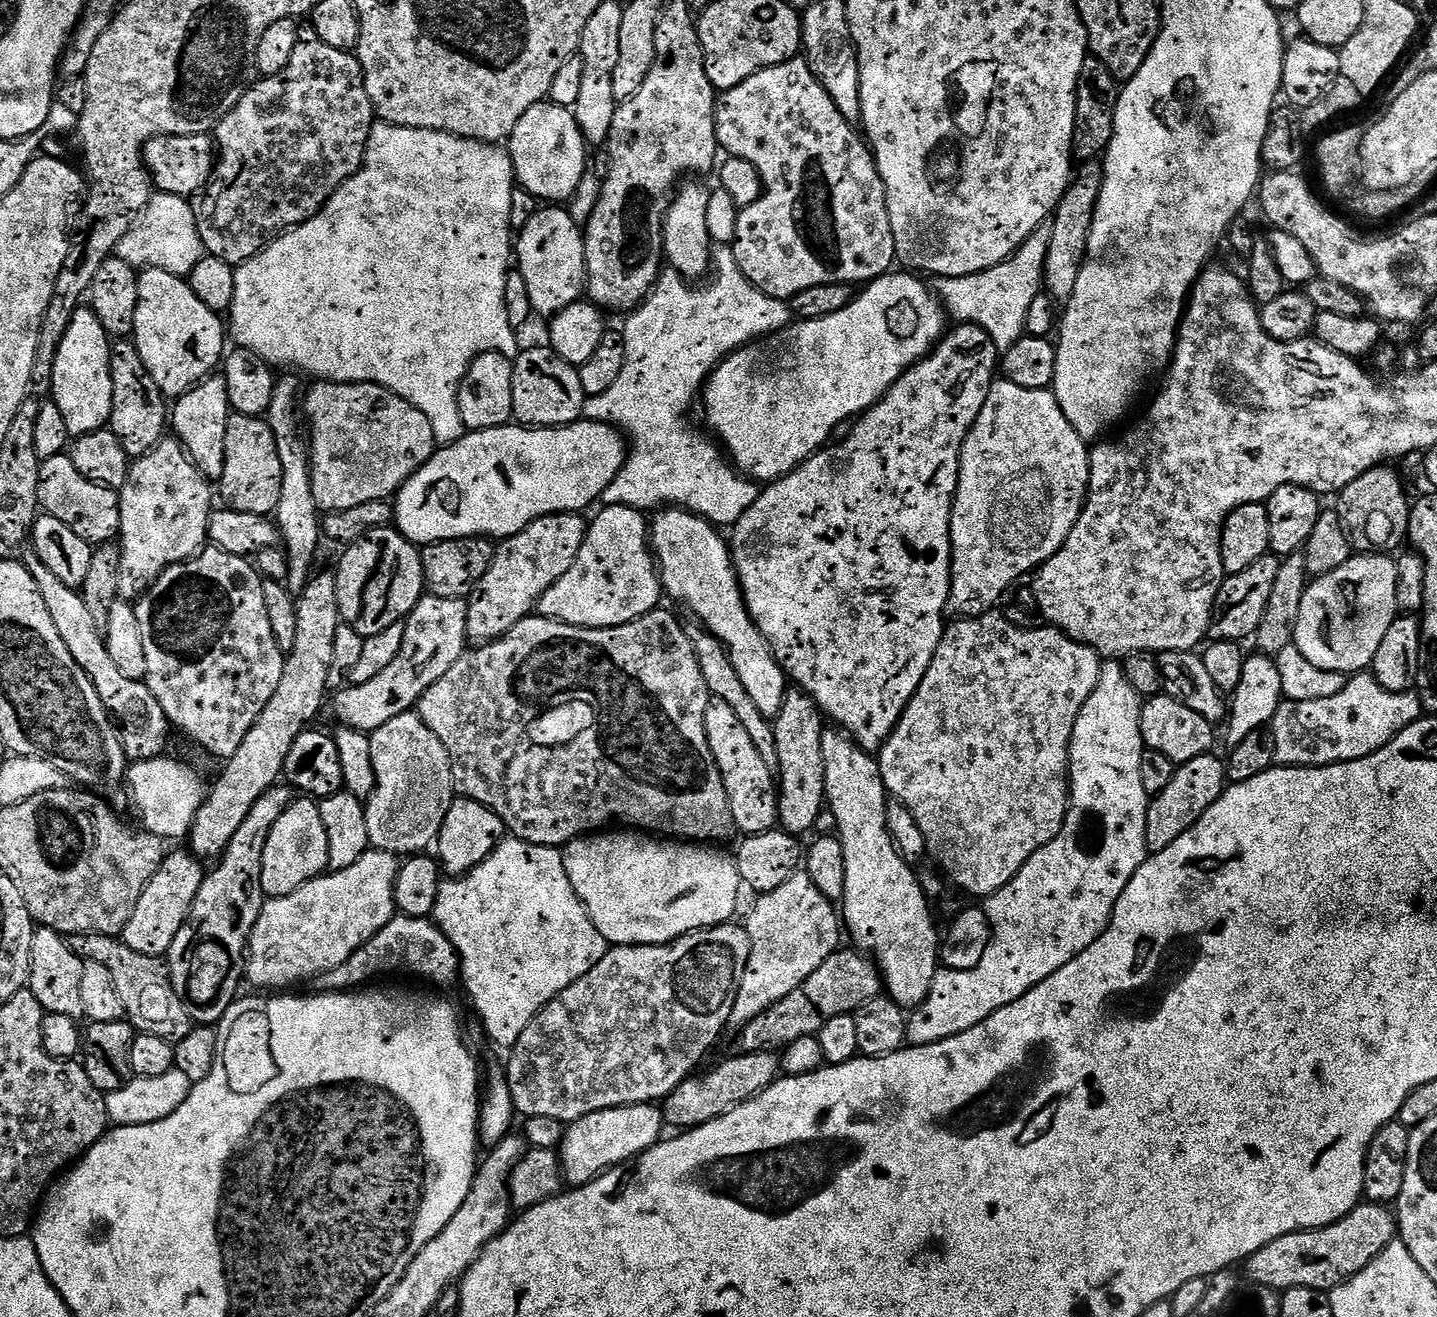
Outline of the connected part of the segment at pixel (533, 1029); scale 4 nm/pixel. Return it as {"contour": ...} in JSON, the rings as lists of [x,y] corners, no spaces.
{"contour":[[[736,922],[716,924],[712,928],[702,928],[698,932],[688,932],[685,936],[679,936],[671,944],[622,944],[612,946],[605,951],[604,956],[589,972],[578,982],[566,986],[566,990],[559,992],[522,1030],[518,1042],[507,1053],[508,1068],[506,1075],[512,1106],[521,1117],[537,1116],[538,1118],[552,1118],[561,1122],[571,1122],[582,1118],[591,1112],[617,1108],[623,1104],[647,1104],[649,1102],[663,1101],[677,1085],[683,1080],[689,1079],[697,1071],[700,1059],[711,1050],[720,1036],[720,1031],[728,1024],[732,1016],[732,1007],[736,1000],[728,996],[732,992],[732,983],[738,980],[738,969],[748,959],[748,952],[752,949],[752,943],[748,937],[747,927],[736,925]]]}

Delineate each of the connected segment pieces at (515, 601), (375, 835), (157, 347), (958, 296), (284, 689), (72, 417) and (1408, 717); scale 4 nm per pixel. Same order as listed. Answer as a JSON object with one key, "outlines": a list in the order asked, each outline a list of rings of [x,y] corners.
{"outlines":[[[[562,512],[555,516],[543,516],[534,523],[527,524],[517,536],[507,537],[503,541],[504,545],[496,548],[496,557],[492,560],[490,570],[486,570],[483,578],[476,583],[474,591],[471,593],[468,605],[468,638],[472,642],[487,642],[496,640],[504,636],[518,622],[525,620],[527,616],[533,615],[534,609],[539,605],[540,595],[570,566],[574,566],[574,558],[578,558],[578,550],[582,550],[584,536],[588,533],[588,524],[583,515],[574,512]]],[[[415,711],[404,712],[398,718],[390,718],[386,726],[371,733],[370,752],[376,775],[376,788],[366,800],[366,830],[369,845],[378,852],[393,852],[398,858],[411,858],[424,854],[440,837],[442,822],[454,799],[452,759],[446,746],[426,726]]],[[[145,268],[139,273],[138,310],[134,314],[134,343],[146,370],[150,370],[150,378],[158,382],[161,392],[168,398],[185,396],[191,388],[207,380],[221,367],[225,355],[226,342],[225,321],[216,317],[217,309],[213,305],[202,302],[192,289],[191,283],[183,276],[162,270],[161,268]]],[[[1040,234],[1032,236],[1008,260],[1003,260],[998,266],[975,272],[969,276],[941,276],[935,281],[934,292],[941,305],[946,309],[953,321],[977,324],[994,342],[997,350],[1014,346],[1026,332],[1026,318],[1030,314],[1030,306],[1034,297],[1041,295],[1042,281],[1044,278],[1044,263],[1048,253],[1048,241]]],[[[317,571],[296,600],[296,631],[290,636],[292,652],[290,648],[284,662],[282,682],[278,682],[278,690],[274,694],[274,698],[270,698],[270,702],[266,702],[266,710],[262,710],[262,714],[258,714],[258,722],[254,722],[254,726],[250,726],[250,734],[246,734],[246,738],[242,740],[242,746],[238,746],[234,755],[227,757],[226,764],[228,766],[224,770],[224,777],[217,782],[213,792],[211,789],[205,795],[204,804],[198,810],[192,823],[190,850],[201,861],[213,860],[212,862],[216,862],[223,857],[234,834],[238,834],[238,828],[246,822],[246,818],[254,810],[254,804],[262,798],[262,794],[266,794],[271,788],[276,787],[278,781],[283,777],[286,754],[290,754],[290,746],[294,746],[294,742],[311,725],[308,723],[323,708],[325,711],[326,697],[329,695],[330,668],[334,662],[335,634],[341,622],[335,575],[331,571],[329,573]]],[[[91,307],[77,308],[59,348],[56,349],[50,385],[51,399],[58,410],[62,410],[62,418],[66,418],[69,437],[97,432],[112,419],[112,345],[108,331],[104,329],[102,322],[98,322]]],[[[1356,674],[1345,683],[1338,694],[1330,698],[1318,698],[1310,702],[1284,700],[1277,706],[1270,723],[1270,739],[1276,749],[1276,760],[1284,766],[1319,766],[1339,764],[1341,760],[1357,760],[1377,752],[1399,734],[1403,728],[1413,724],[1421,715],[1419,695],[1407,692],[1391,692],[1377,682],[1371,674]]]]}

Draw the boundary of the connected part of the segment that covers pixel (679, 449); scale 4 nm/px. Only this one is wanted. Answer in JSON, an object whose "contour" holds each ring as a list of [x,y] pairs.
{"contour":[[[731,244],[719,245],[714,256],[714,275],[711,280],[712,285],[705,292],[695,292],[692,289],[695,287],[684,282],[680,282],[677,288],[661,287],[660,300],[649,298],[635,309],[624,324],[622,374],[614,378],[614,386],[610,386],[610,390],[600,396],[589,396],[584,401],[583,419],[600,420],[630,434],[630,451],[618,478],[614,478],[612,485],[604,491],[602,500],[605,505],[625,504],[641,510],[679,506],[697,516],[703,516],[714,525],[735,526],[738,518],[746,514],[746,510],[761,494],[761,489],[751,479],[738,475],[737,469],[729,463],[719,447],[716,449],[712,444],[704,444],[703,438],[696,436],[694,429],[687,428],[683,416],[692,404],[692,395],[699,388],[701,391],[705,387],[718,358],[730,356],[737,348],[759,341],[765,335],[764,328],[779,330],[788,327],[794,317],[791,307],[785,301],[767,296],[748,281],[742,270],[738,270]]]}

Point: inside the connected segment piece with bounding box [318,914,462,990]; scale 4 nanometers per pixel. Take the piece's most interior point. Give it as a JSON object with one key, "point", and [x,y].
{"point":[408,943]}

